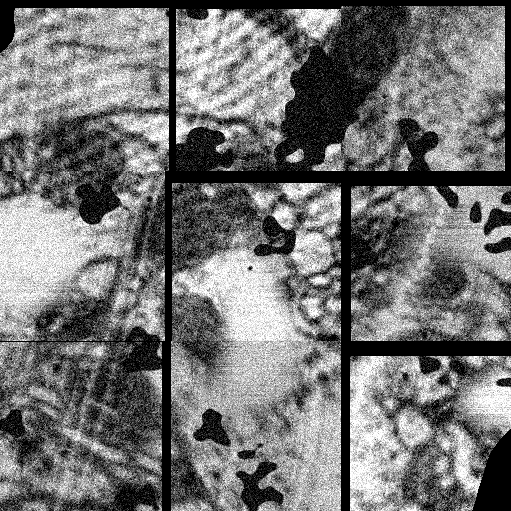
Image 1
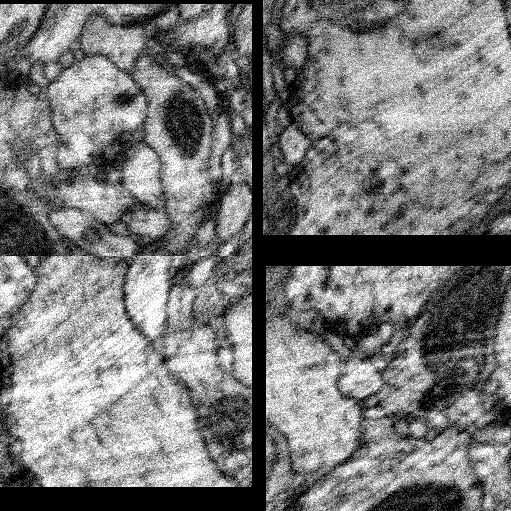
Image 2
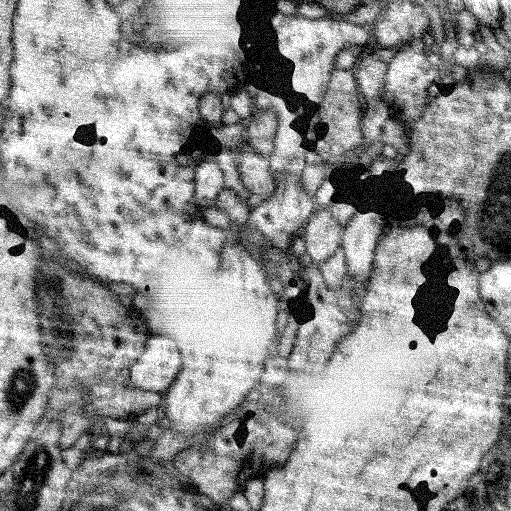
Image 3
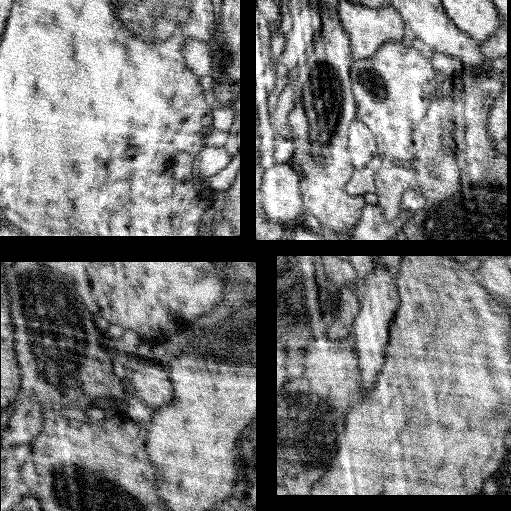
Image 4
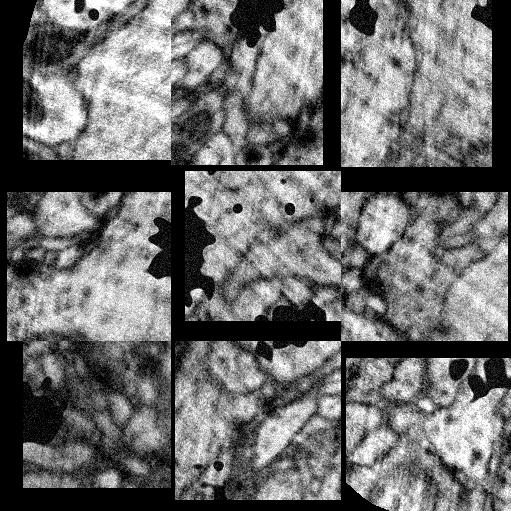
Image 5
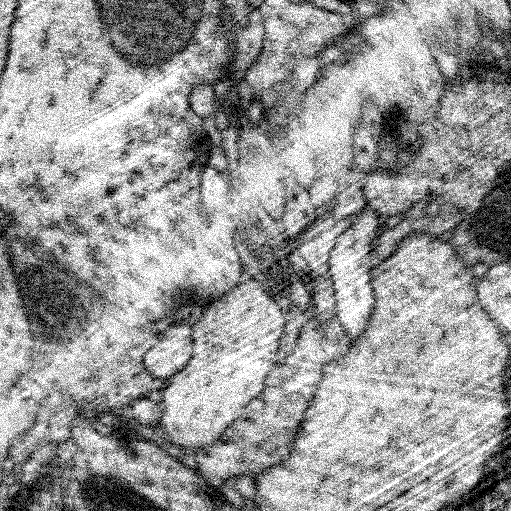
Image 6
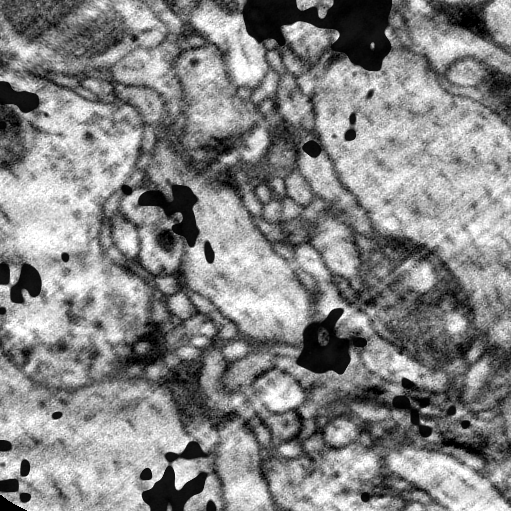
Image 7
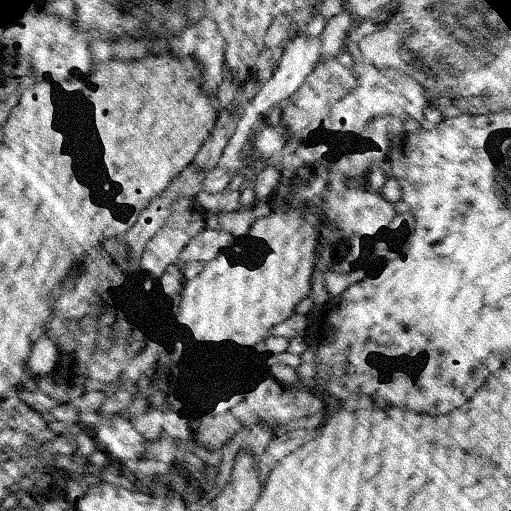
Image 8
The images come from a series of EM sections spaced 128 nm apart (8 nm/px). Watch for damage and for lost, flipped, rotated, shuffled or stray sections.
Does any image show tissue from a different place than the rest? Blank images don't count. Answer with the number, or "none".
none

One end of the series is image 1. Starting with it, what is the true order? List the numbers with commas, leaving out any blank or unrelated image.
1, 4, 2, 6, 3, 5, 8, 7

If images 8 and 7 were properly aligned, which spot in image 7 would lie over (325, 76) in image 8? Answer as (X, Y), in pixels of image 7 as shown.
(203, 67)

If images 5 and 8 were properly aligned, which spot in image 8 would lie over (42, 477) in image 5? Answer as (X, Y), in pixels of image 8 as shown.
(161, 366)

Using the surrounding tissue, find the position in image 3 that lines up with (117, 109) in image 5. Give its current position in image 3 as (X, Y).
(467, 310)

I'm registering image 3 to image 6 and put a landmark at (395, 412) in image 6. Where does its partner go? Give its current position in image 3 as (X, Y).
(390, 417)

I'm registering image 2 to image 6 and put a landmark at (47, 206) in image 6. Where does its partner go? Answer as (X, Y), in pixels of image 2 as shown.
(461, 186)

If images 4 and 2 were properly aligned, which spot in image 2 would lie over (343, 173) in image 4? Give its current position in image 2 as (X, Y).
(166, 205)

